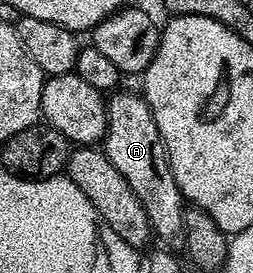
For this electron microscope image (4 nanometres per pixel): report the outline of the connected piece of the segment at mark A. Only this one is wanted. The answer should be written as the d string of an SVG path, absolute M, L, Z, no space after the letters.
M114 93L107 102L109 126L103 139L105 155L111 160L111 164L115 164L115 168L119 168L123 180L131 184L131 192L135 192L139 204L143 204L147 212L152 233L156 237L158 234L166 242L166 247L180 247L185 240L187 203L181 196L179 184L175 184L159 128L155 124L151 108L140 93L121 93Z

